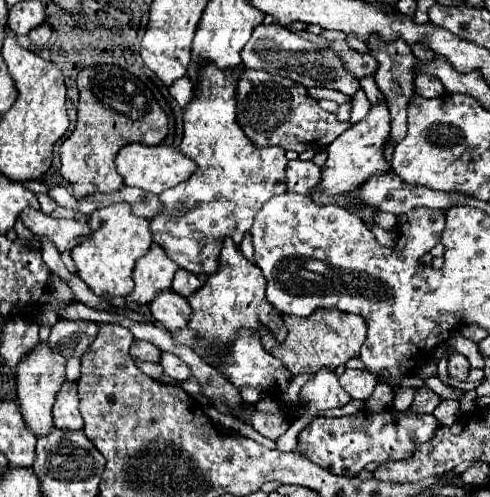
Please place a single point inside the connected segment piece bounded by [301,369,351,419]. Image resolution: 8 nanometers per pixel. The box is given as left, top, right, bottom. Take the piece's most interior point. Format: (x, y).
(320, 394)

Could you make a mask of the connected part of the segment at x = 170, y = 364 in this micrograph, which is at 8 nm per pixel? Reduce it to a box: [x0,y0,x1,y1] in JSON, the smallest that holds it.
[161,353,191,383]

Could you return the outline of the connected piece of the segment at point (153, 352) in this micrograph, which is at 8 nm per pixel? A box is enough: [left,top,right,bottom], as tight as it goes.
[131,339,161,363]

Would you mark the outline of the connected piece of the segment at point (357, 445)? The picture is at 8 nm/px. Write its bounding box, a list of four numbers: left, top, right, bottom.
[297,411,439,477]

